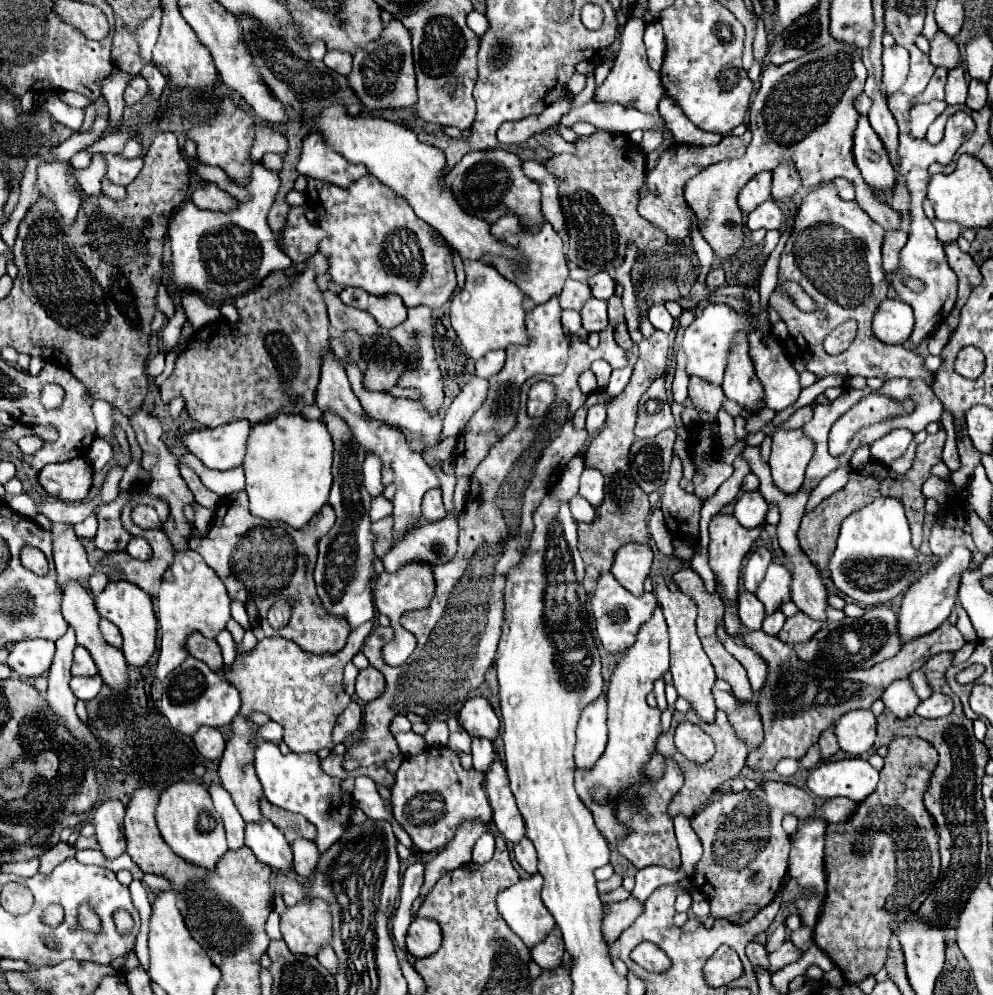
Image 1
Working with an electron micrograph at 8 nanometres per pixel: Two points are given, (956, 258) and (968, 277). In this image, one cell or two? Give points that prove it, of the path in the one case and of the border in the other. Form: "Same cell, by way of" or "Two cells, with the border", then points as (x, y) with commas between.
Same cell, by way of (960, 265)

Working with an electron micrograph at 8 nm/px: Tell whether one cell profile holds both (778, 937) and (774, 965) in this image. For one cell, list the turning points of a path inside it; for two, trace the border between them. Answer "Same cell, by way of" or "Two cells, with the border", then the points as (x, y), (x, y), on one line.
Two cells, with the border (767, 952), (776, 951), (776, 949), (779, 949), (780, 945), (782, 945), (782, 943), (784, 943), (784, 941), (787, 940)

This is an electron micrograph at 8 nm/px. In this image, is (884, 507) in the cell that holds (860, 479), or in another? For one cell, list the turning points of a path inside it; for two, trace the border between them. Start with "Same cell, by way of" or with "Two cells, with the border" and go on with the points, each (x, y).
Two cells, with the border (844, 521), (848, 515), (853, 515), (858, 509), (865, 507), (874, 499), (881, 496), (894, 496), (900, 498), (903, 503), (911, 529), (911, 537)

